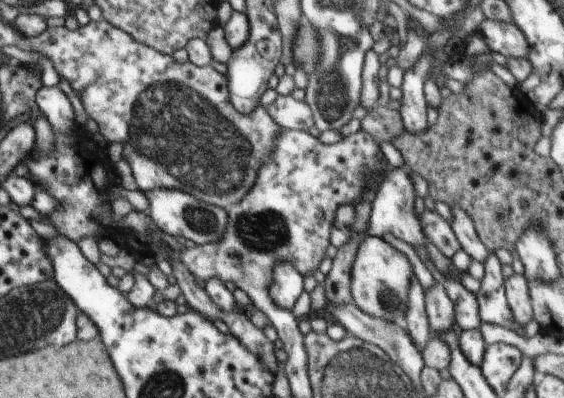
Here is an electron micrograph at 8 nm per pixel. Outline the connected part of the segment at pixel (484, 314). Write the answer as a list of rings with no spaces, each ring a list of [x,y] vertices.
[[[494,252],[486,258],[483,265],[484,277],[480,281],[480,289],[476,292],[482,322],[510,328],[524,336],[524,330],[514,326],[504,287],[505,279],[501,274],[501,263]]]

